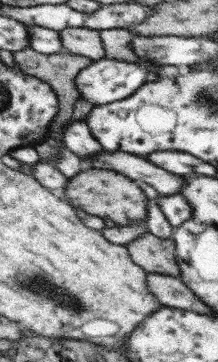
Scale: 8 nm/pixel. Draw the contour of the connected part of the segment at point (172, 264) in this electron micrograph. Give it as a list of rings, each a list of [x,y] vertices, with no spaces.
[[[149,232],[131,243],[125,244],[130,259],[148,273],[180,278],[180,266],[176,263],[175,242],[172,237],[160,238]]]

